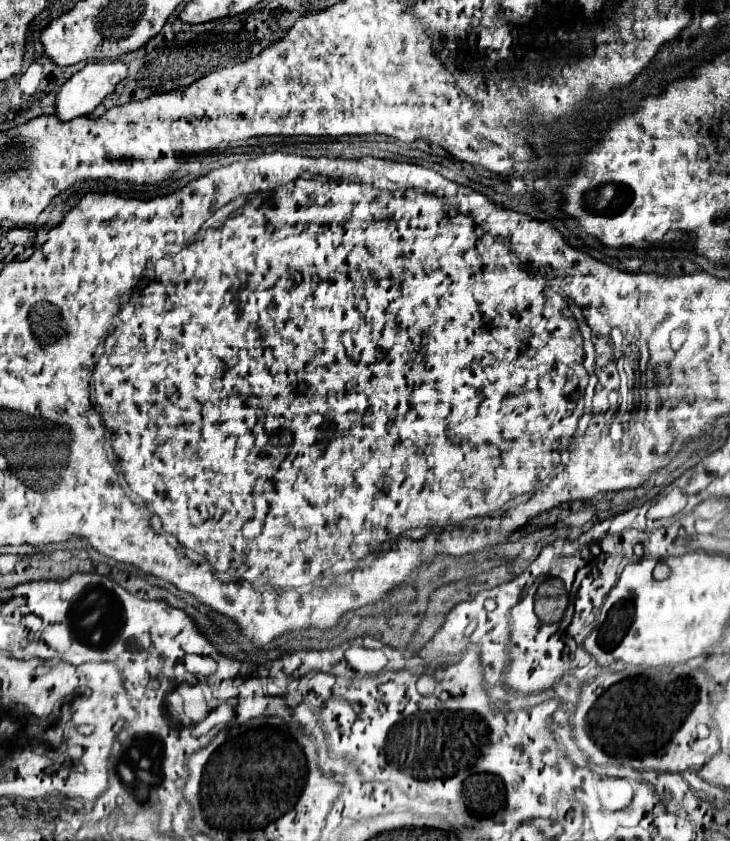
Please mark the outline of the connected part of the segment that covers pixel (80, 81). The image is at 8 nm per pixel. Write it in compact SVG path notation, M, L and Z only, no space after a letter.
M121 61L87 63L59 89L57 117L61 121L71 121L89 115L125 77L127 65Z

